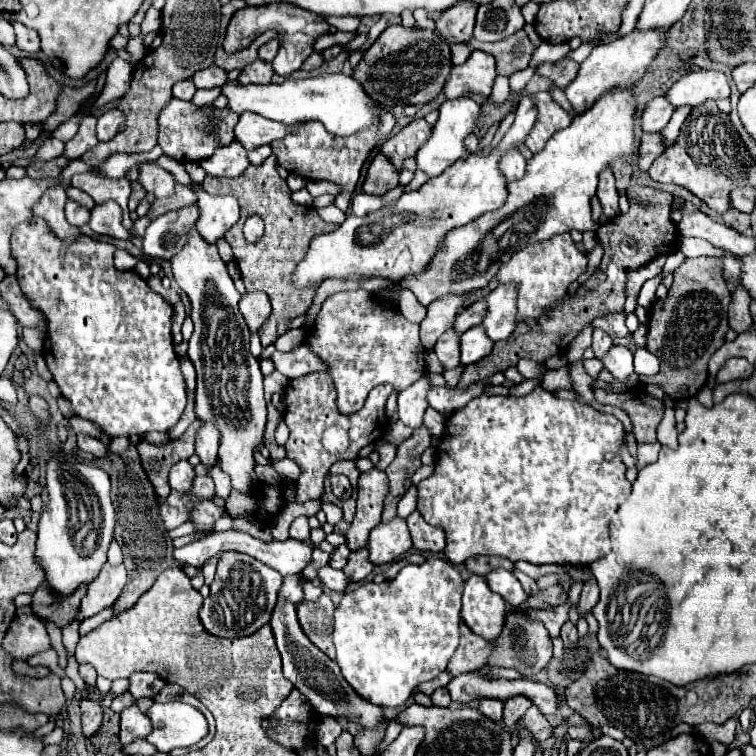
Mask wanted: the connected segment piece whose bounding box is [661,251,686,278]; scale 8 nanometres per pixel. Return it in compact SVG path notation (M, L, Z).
M677 251L668 255L666 263L661 273L662 277L664 278L668 274L672 274L685 259L686 257L681 251Z

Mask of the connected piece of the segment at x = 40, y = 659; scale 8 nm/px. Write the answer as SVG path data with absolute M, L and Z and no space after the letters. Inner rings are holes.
M52 648L46 650L46 652L42 652L42 654L32 656L32 658L28 660L28 664L30 664L30 666L46 666L48 670L56 672L58 676L64 676L64 670L58 666L58 656L56 656L56 652L54 652Z

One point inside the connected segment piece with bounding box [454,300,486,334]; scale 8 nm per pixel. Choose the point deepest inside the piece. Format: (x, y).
(472, 316)

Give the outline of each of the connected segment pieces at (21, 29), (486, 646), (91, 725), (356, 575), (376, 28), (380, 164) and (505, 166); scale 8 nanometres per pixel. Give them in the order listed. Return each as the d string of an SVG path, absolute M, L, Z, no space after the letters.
M14 22L14 32L16 32L16 46L24 52L30 52L30 54L36 54L40 50L40 38L38 38L38 32L36 30L30 30L26 28L24 24L20 22Z
M460 622L460 646L448 662L448 674L458 676L462 672L480 670L486 666L486 656L490 656L490 642L484 642L484 638L478 638L464 622Z
M82 698L80 710L82 710L82 734L86 738L92 738L94 734L100 732L102 726L102 708L98 702L90 698Z
M362 548L358 552L352 552L342 570L348 576L348 582L362 582L374 570L374 564L370 564L368 560L368 550Z
M384 14L382 15L374 24L371 26L368 32L368 38L365 44L359 49L361 52L365 52L380 36L380 34L389 26L393 24L401 24L400 16L393 14Z
M378 154L366 174L366 180L362 184L362 192L366 194L382 194L398 186L398 172Z
M514 150L514 152L508 152L506 156L502 156L500 168L502 168L502 176L506 176L508 182L520 180L526 172L526 160L518 150Z

